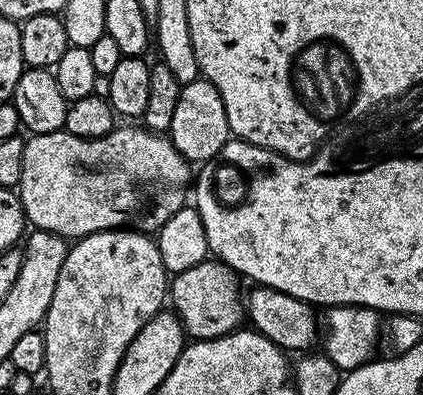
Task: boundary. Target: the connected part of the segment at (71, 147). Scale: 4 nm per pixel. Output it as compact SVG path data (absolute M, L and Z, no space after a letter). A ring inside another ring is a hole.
M141 125L125 126L129 127L118 126L101 139L80 139L62 129L42 135L30 134L24 140L19 194L26 220L36 230L50 231L69 241L76 241L84 235L89 235L91 195L129 195L129 197L111 197L111 199L115 203L117 199L125 199L125 203L129 203L127 213L135 216L136 226L145 233L156 232L171 217L175 217L175 213L179 213L181 207L186 206L185 194L188 191L190 194L191 191L189 160L177 152L173 140L164 134L154 133Z

